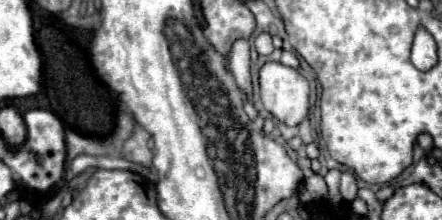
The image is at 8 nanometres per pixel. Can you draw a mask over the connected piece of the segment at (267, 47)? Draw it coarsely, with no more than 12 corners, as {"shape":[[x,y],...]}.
{"shape":[[270,34],[256,36],[256,50],[264,56],[274,52]]}

